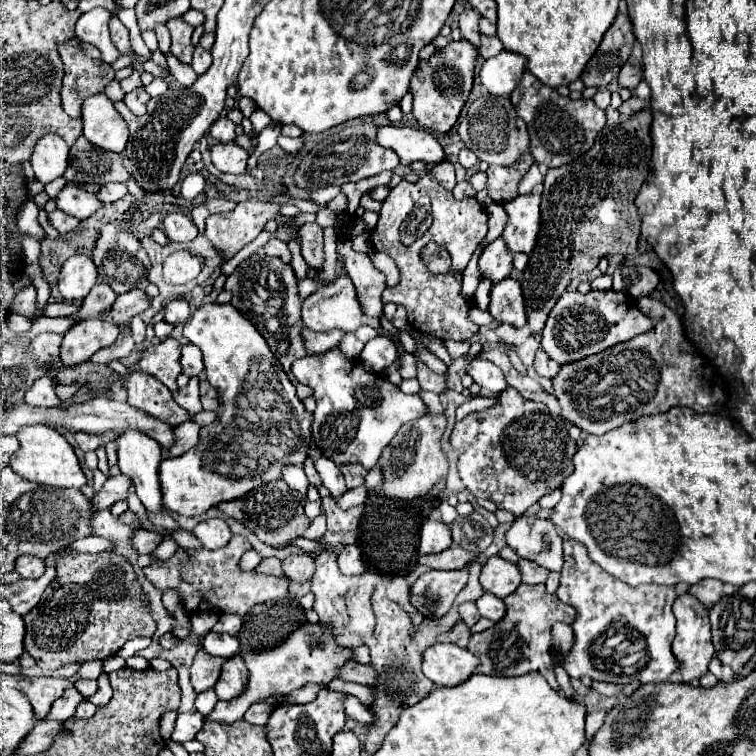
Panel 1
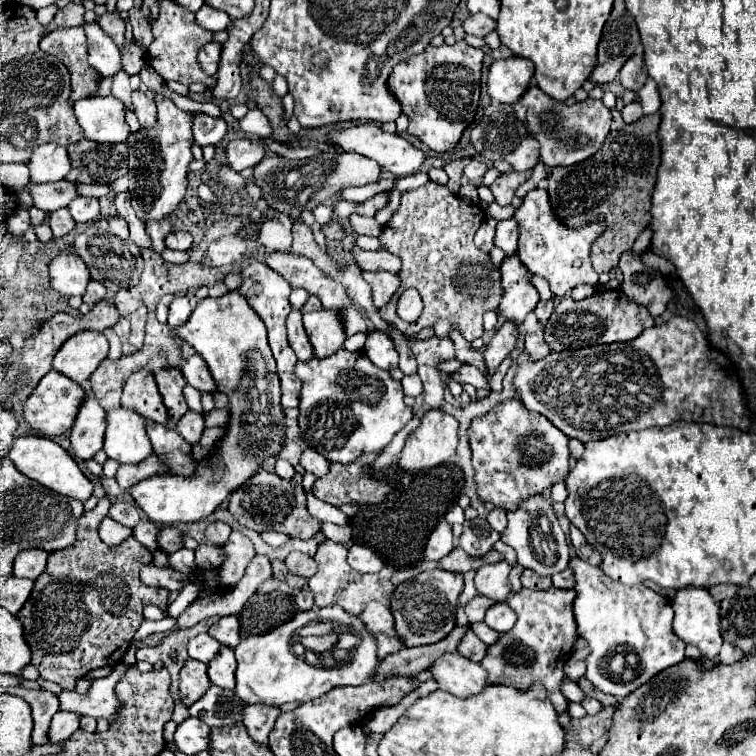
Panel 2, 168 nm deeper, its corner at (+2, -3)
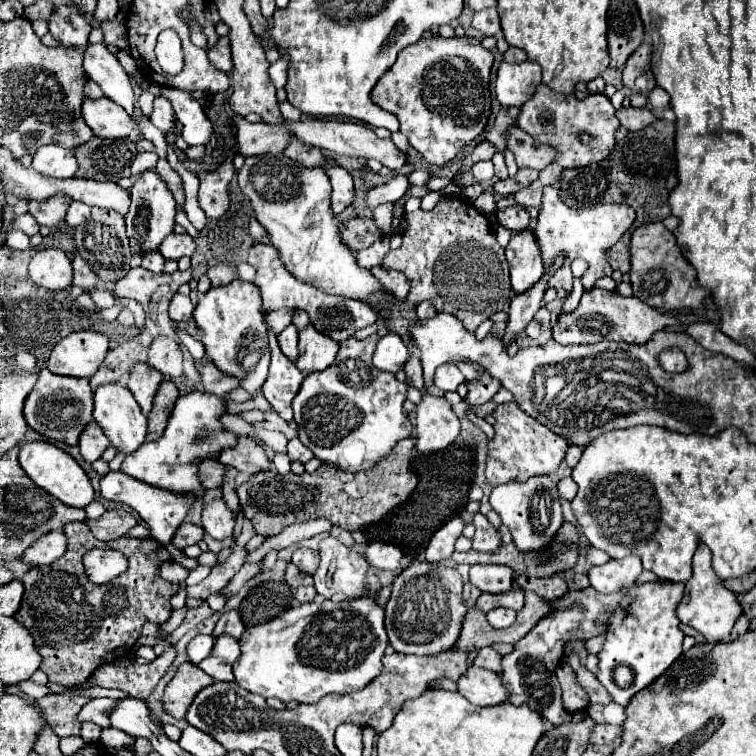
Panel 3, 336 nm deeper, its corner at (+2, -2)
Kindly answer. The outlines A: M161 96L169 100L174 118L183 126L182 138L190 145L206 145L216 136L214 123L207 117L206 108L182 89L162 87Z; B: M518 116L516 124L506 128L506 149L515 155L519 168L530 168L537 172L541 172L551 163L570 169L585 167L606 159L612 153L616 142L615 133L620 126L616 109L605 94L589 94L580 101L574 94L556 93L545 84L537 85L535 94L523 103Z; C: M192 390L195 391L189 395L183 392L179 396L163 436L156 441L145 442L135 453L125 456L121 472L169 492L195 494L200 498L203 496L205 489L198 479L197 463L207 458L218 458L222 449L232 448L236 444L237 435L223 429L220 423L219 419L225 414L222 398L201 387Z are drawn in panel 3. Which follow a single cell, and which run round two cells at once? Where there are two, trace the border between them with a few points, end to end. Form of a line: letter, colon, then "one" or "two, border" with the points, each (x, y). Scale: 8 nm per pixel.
A: one
B: two, border (515, 124), (519, 125), (538, 142), (549, 144), (554, 148), (555, 155), (552, 162)
C: one

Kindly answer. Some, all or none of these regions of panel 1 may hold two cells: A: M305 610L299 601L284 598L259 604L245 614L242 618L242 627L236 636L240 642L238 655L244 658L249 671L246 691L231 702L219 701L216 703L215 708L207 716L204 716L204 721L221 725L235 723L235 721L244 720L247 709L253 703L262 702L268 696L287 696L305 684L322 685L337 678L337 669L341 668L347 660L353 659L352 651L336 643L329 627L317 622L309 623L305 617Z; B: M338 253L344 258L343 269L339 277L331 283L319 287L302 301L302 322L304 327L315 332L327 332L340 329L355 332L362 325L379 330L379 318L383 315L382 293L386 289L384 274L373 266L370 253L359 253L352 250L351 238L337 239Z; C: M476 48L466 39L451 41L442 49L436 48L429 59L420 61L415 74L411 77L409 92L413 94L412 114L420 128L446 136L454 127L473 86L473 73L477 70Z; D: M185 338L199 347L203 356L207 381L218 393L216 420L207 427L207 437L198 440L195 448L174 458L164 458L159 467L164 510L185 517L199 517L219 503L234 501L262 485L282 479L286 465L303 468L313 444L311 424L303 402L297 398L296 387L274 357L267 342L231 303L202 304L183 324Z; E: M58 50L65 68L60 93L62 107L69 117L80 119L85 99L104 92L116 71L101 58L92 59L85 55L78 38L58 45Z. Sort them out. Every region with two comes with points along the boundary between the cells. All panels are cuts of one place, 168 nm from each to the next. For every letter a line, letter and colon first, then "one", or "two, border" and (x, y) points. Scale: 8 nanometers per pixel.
A: two, border (308, 622), (276, 646), (263, 650), (260, 653), (248, 652), (242, 656)
B: two, border (345, 270), (348, 272), (354, 286), (355, 298), (359, 309), (370, 317), (378, 318)
C: one
D: one
E: one

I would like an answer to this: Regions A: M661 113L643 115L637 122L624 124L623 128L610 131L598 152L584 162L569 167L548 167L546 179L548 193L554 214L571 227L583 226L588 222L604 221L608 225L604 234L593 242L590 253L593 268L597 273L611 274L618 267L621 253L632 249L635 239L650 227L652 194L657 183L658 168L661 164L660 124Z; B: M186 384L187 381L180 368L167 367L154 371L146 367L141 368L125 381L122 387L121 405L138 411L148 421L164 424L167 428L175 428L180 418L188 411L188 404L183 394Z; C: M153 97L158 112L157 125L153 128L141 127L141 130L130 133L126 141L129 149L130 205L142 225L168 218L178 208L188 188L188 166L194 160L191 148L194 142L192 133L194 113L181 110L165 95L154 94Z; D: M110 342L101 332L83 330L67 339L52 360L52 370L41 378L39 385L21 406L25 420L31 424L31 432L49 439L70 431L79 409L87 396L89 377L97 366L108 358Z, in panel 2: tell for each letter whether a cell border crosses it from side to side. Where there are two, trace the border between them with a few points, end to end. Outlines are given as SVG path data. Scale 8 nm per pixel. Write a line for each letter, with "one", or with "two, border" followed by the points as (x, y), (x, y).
A: one
B: two, border (154, 371), (158, 394), (167, 414), (166, 424)
C: one
D: two, border (52, 370), (60, 371), (84, 386)

